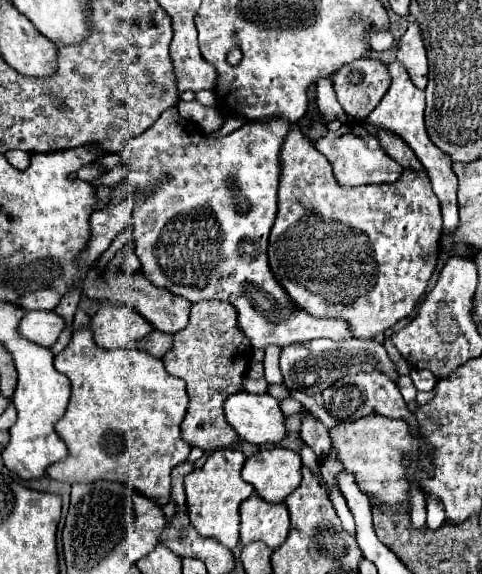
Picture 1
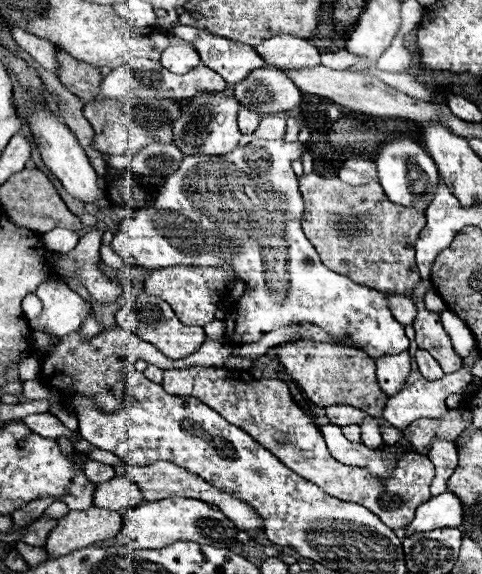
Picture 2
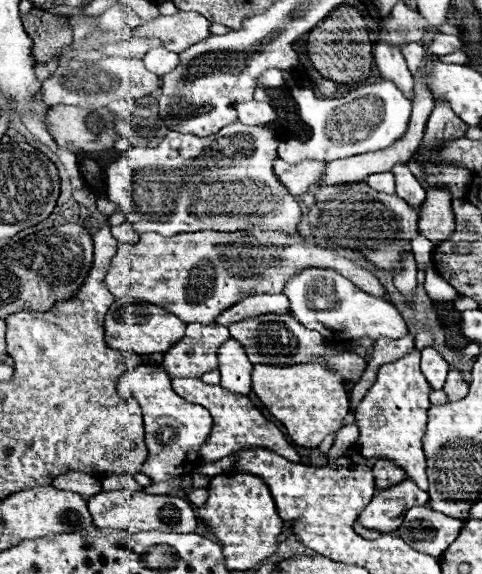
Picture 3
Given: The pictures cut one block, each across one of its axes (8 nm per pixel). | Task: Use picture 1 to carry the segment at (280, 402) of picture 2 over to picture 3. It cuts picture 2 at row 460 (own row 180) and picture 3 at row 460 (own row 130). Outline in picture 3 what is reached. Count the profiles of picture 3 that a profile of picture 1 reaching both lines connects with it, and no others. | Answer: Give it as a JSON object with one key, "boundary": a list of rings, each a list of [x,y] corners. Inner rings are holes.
{"boundary":[[[174,378],[172,386],[174,386],[174,392],[178,392],[184,400],[208,408],[214,418],[214,428],[212,428],[208,442],[198,450],[202,462],[216,462],[224,456],[230,456],[234,450],[240,450],[240,448],[264,446],[264,448],[270,448],[276,454],[284,456],[286,460],[300,464],[300,456],[294,450],[294,446],[286,440],[286,436],[280,432],[280,428],[276,424],[272,424],[270,420],[266,420],[262,416],[262,412],[252,404],[252,400],[248,396],[234,394],[234,392],[222,388],[220,384],[206,384],[200,378]]]}

